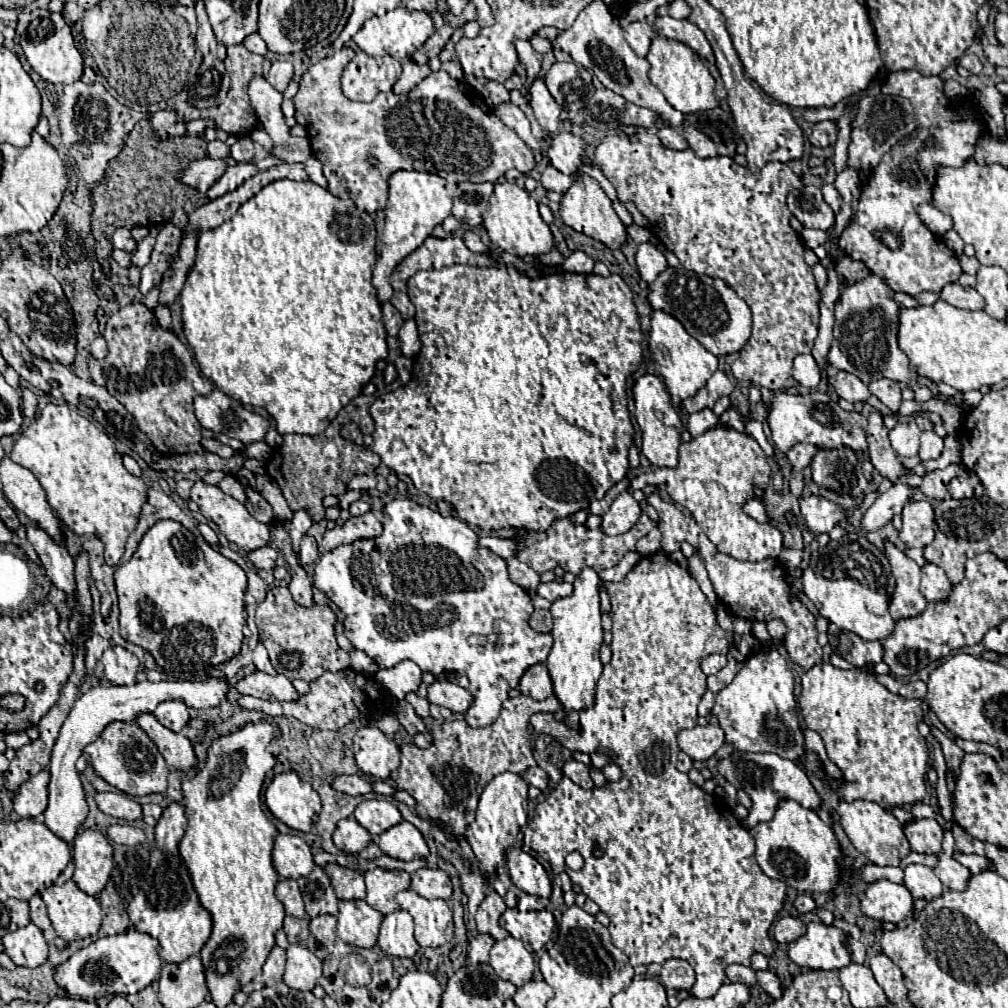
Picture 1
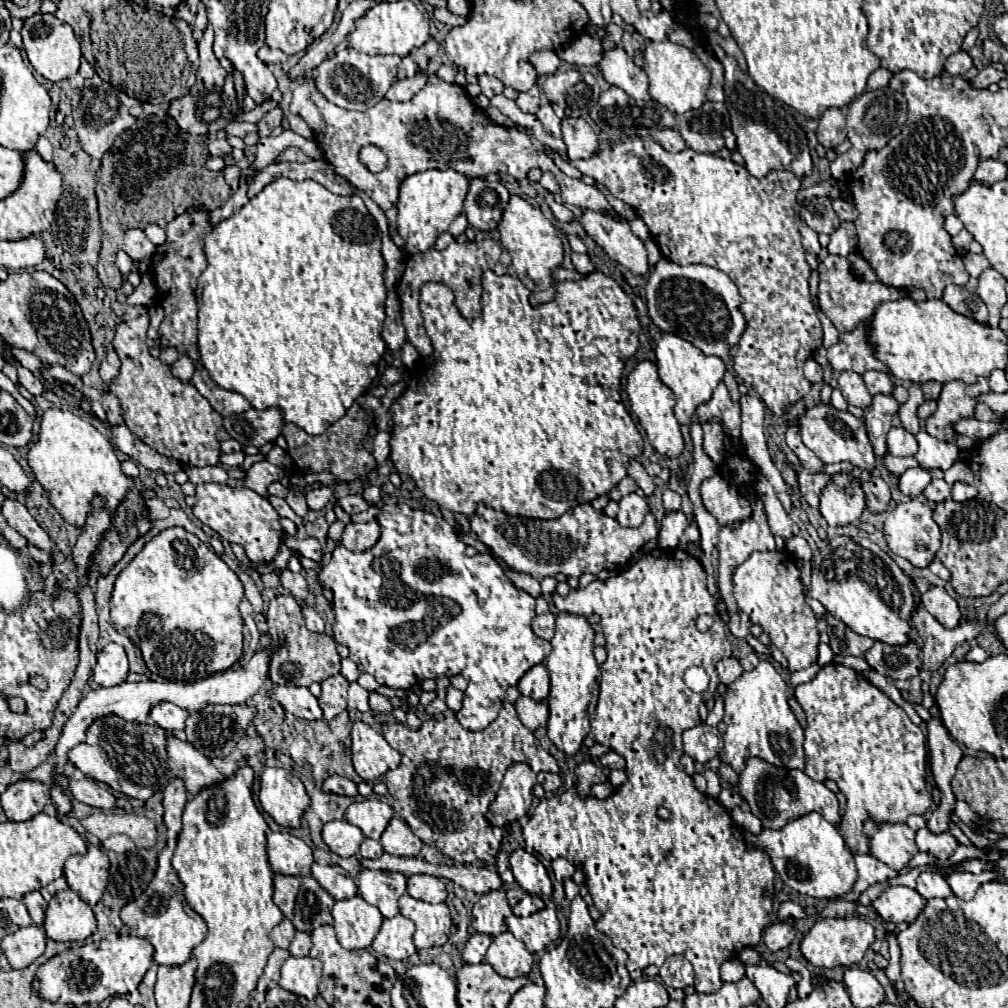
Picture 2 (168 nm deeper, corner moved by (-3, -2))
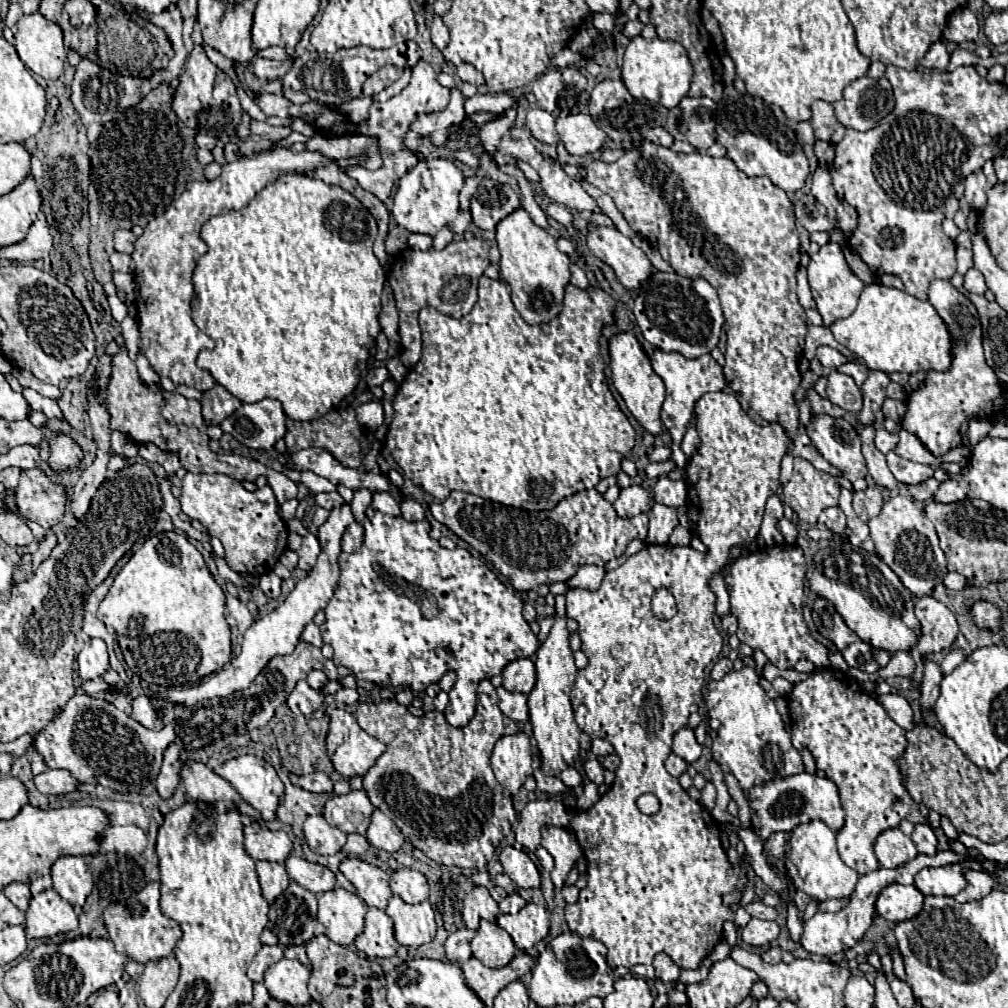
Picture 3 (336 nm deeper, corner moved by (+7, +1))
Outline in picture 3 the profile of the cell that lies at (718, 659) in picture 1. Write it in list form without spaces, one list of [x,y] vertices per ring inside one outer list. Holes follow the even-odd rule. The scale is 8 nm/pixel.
[[[720,658],[714,664],[714,668],[710,672],[710,678],[712,680],[722,680],[722,676],[726,676],[726,672],[730,672],[730,668],[732,668],[732,660],[730,658]]]

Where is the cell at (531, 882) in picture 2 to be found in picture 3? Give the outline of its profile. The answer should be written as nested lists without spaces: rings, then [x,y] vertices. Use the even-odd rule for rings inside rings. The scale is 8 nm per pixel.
[[[506,846],[500,852],[500,862],[504,866],[504,872],[524,890],[538,888],[540,886],[540,874],[536,864],[530,860],[530,856],[524,850],[516,850],[514,846]]]

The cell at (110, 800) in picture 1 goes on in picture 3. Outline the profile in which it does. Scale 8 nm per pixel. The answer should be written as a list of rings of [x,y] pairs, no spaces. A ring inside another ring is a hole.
[[[46,770],[34,776],[34,786],[42,794],[66,794],[76,790],[78,780],[74,780],[66,770]]]

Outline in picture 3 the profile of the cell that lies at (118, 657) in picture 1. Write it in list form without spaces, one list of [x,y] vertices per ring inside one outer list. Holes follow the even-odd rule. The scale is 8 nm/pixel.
[[[90,638],[80,650],[80,678],[94,680],[108,670],[106,644],[100,638]]]

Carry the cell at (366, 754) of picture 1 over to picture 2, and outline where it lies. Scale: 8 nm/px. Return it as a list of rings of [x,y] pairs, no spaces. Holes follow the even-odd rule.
[[[356,721],[352,727],[352,763],[364,781],[374,781],[400,765],[400,753],[386,743],[382,733]]]

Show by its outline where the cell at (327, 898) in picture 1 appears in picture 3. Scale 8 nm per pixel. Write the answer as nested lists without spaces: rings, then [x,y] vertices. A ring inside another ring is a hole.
[[[290,882],[274,900],[268,918],[278,946],[306,944],[314,936],[324,934],[324,926],[316,920],[316,894],[300,888],[296,882]]]

